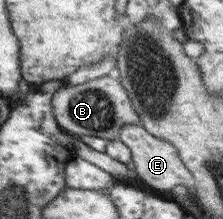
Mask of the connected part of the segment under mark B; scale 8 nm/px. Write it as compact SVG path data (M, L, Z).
M115 72L78 86L65 83L55 91L51 98L51 107L56 123L64 130L77 137L95 137L105 142L117 141L124 125L137 125L140 122Z

